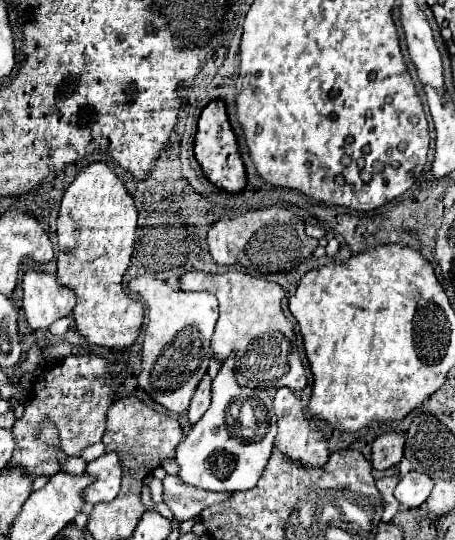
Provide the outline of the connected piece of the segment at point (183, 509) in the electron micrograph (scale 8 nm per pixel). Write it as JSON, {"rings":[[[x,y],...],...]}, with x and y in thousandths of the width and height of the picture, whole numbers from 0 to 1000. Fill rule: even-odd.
{"rings":[[[385,881],[358,885],[358,930],[376,941],[380,956],[402,967],[429,959],[464,933],[490,930],[508,919],[508,911],[451,911],[451,907],[420,907],[420,900],[402,900]]]}

